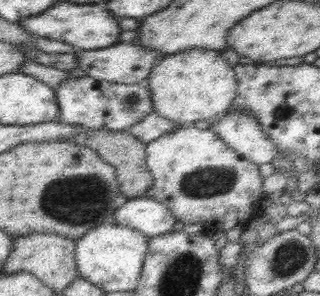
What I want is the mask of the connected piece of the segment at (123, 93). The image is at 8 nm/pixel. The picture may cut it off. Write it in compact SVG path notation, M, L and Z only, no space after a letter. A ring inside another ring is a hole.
M89 75L62 80L55 89L55 98L59 107L59 120L79 126L81 132L101 129L126 131L139 120L155 113L147 85L112 83Z

